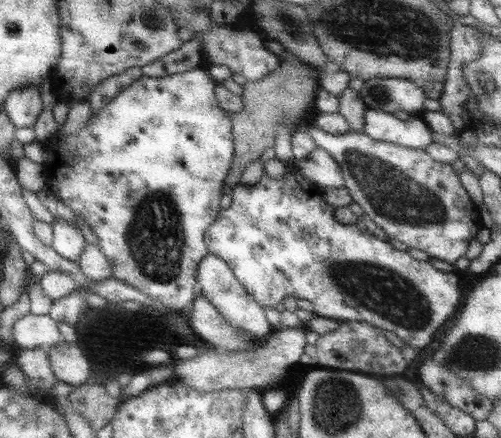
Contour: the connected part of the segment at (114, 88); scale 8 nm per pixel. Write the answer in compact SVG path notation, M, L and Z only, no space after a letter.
M130 68L128 72L121 75L114 75L106 81L102 81L88 99L92 114L96 117L108 104L118 98L127 88L136 84L142 77L145 77L144 68Z

